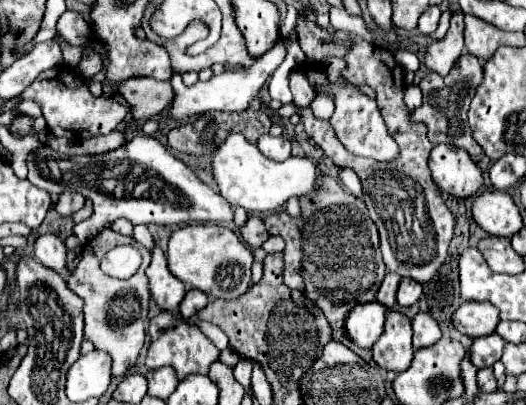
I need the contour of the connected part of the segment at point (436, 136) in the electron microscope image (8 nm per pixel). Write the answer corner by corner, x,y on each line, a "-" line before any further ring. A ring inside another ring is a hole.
464,52
456,64
452,66
450,74
448,76
438,76
434,72
430,72
428,76
422,78
420,82
420,88
422,88
422,94
424,94
424,100
422,100
422,106
412,110
410,112
410,122
420,122
428,128
428,138
432,144
450,144
450,146
458,146
458,148
464,148
472,158
480,156
482,154
482,148
480,144
472,138
472,132
470,132
470,126
468,126
468,120
466,120
466,112
468,112
468,106
470,106
470,100
472,100
472,94
476,92
476,88
480,86
482,82
482,76
484,76
484,68
482,68
482,62

